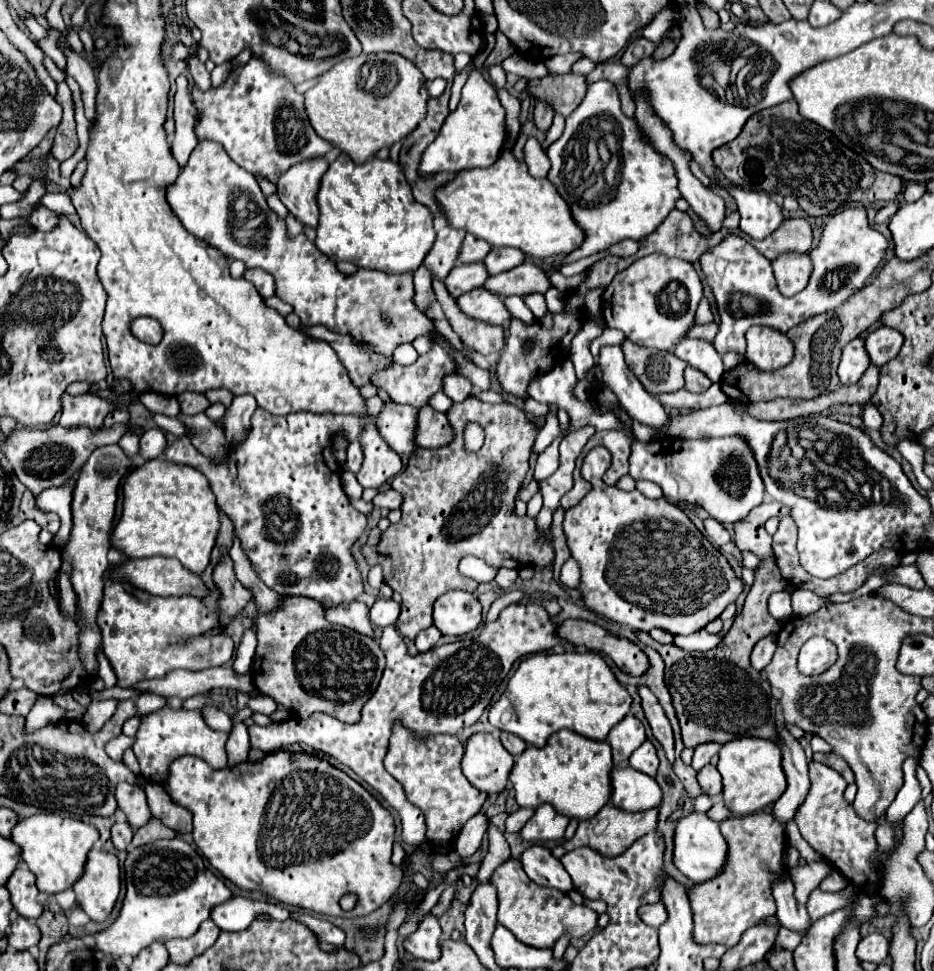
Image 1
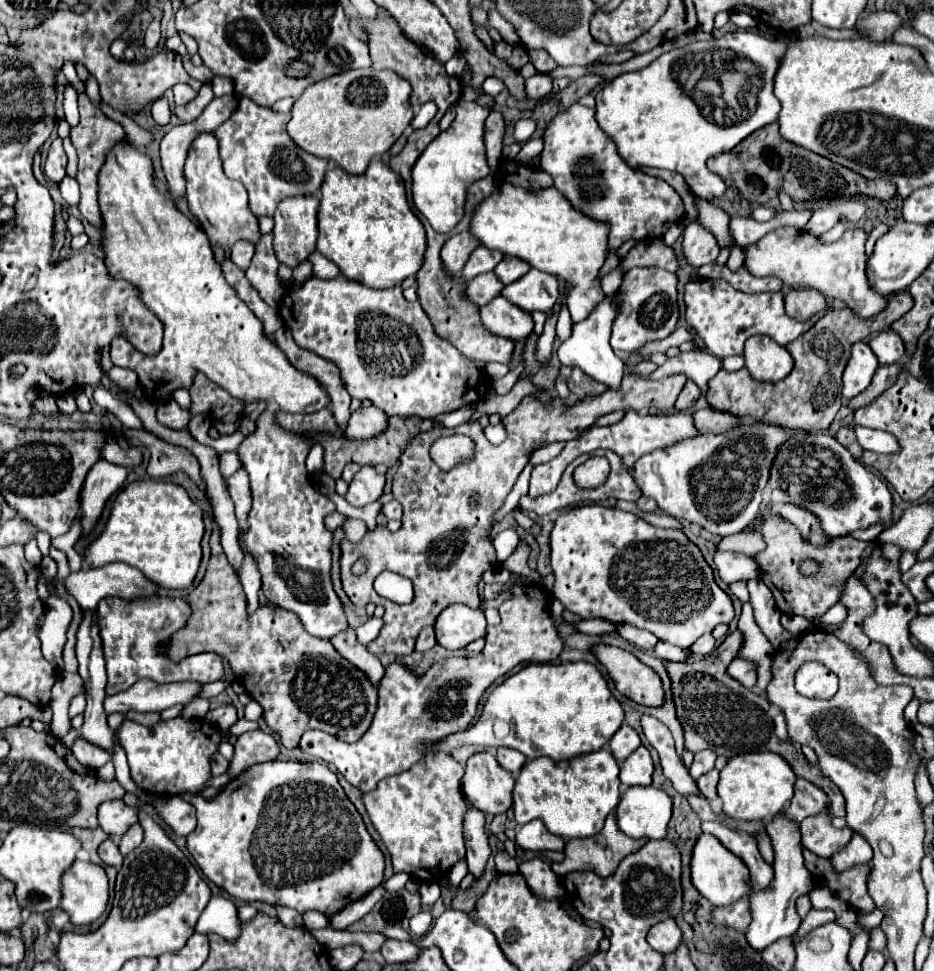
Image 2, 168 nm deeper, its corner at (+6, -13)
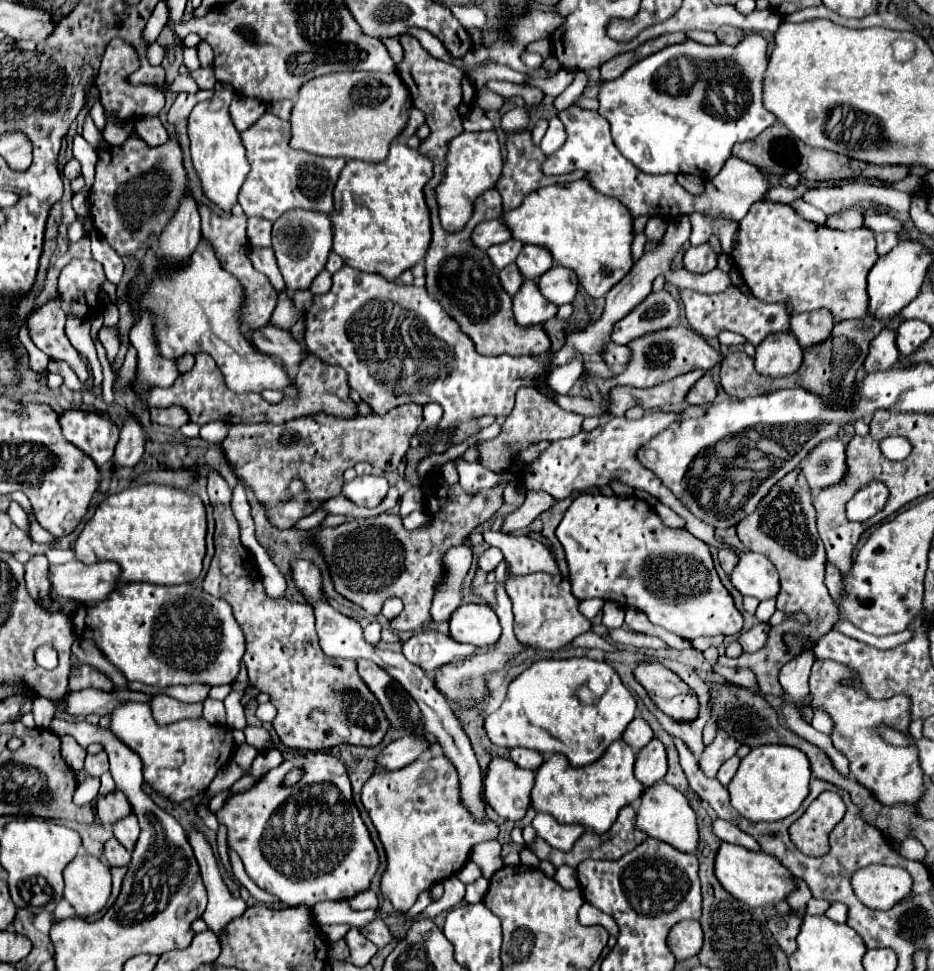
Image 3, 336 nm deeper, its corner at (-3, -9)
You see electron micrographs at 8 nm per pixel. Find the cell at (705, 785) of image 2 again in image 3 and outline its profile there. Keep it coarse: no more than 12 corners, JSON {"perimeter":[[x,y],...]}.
{"perimeter":[[733,756],[719,768],[717,780],[723,786],[735,776],[741,758]]}

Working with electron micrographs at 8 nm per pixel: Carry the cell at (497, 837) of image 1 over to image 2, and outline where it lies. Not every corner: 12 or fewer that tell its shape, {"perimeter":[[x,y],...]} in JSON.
{"perimeter":[[506,850],[494,856],[500,874],[514,872],[516,862]]}

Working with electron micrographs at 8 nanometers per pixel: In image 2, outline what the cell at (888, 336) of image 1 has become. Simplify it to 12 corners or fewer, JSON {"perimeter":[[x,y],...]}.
{"perimeter":[[884,330],[870,340],[880,364],[904,358],[904,342],[894,330]]}

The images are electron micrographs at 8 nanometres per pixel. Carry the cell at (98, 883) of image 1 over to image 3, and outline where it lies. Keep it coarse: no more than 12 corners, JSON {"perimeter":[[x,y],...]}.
{"perimeter":[[77,856],[63,870],[77,916],[97,914],[111,894],[109,866]]}

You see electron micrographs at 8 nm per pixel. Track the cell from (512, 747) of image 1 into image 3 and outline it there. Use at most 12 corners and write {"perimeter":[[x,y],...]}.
{"perimeter":[[513,748],[511,760],[519,768],[537,770],[545,756],[529,748]]}

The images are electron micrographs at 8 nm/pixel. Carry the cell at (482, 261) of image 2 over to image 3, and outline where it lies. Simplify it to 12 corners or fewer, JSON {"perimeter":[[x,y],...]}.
{"perimeter":[[511,238],[487,250],[495,268],[515,262],[523,242]]}

